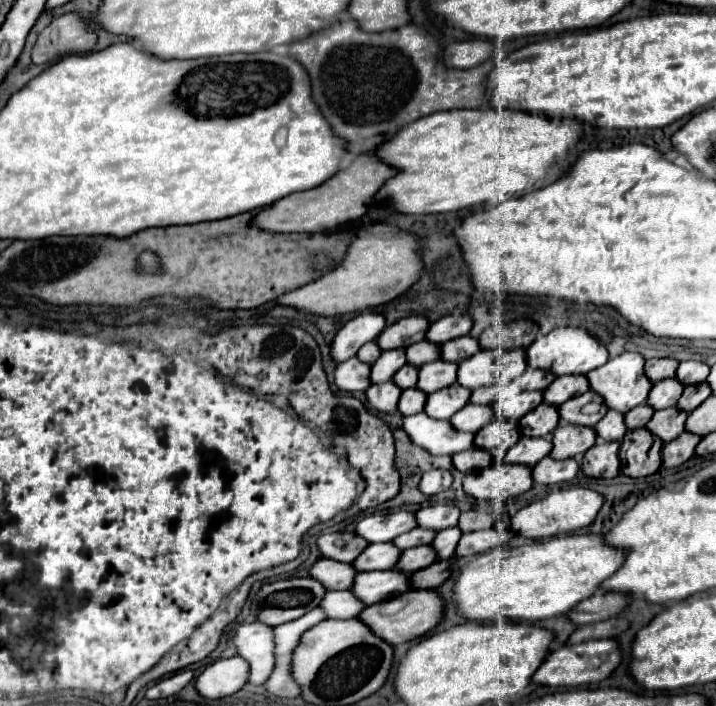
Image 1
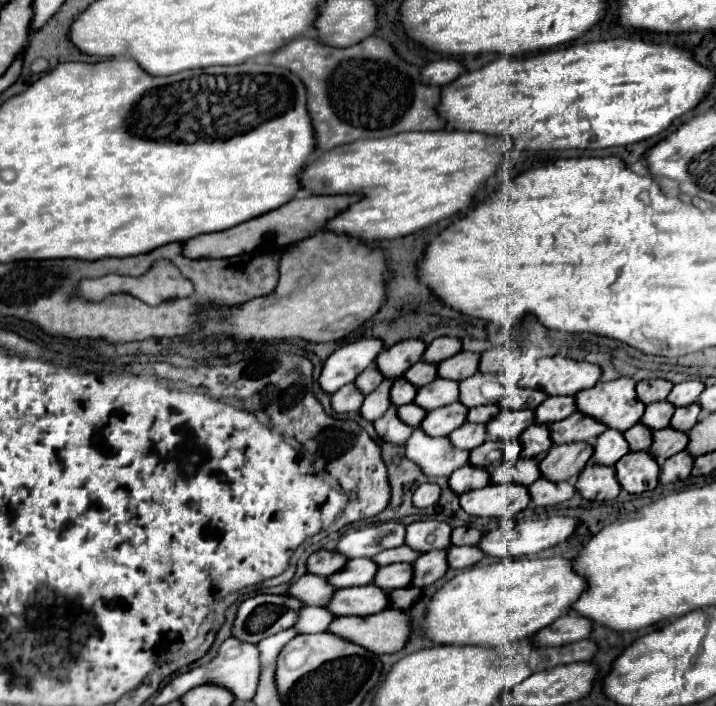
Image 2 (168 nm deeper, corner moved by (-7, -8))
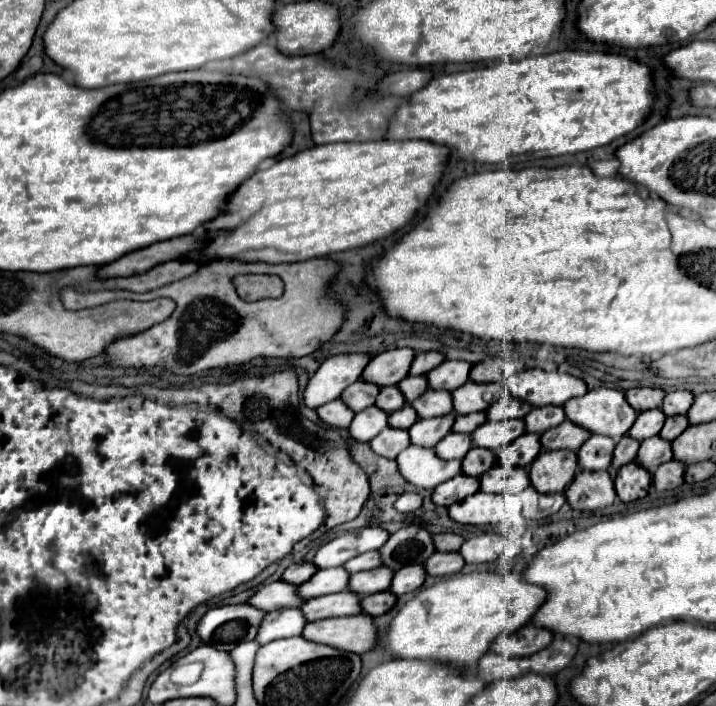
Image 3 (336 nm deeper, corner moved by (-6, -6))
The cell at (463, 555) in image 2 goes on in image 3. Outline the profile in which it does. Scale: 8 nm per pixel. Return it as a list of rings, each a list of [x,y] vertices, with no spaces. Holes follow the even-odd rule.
[[[437,551],[437,553],[433,553],[433,555],[425,561],[427,575],[435,575],[435,577],[459,573],[463,565],[465,565],[465,559],[463,559],[463,555],[461,555],[459,551],[451,551],[451,553]]]

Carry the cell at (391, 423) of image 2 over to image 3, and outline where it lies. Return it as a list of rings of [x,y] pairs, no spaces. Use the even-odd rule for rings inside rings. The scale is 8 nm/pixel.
[[[387,425],[377,437],[371,439],[369,445],[377,455],[395,459],[405,447],[411,445],[411,441],[409,441],[409,433],[405,429],[395,429],[395,427]]]

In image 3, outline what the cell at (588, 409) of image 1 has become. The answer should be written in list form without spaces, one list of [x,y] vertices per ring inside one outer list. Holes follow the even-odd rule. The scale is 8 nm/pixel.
[[[565,421],[559,427],[553,427],[541,435],[541,445],[545,449],[569,449],[569,451],[579,451],[579,447],[589,439],[589,431]]]

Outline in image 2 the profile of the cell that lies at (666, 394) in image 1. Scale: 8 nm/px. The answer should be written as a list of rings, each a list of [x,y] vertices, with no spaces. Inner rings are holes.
[[[660,401],[660,403],[652,403],[646,407],[644,417],[640,419],[640,423],[648,425],[648,429],[656,431],[656,429],[664,429],[670,425],[670,417],[674,413],[674,405],[668,401]]]

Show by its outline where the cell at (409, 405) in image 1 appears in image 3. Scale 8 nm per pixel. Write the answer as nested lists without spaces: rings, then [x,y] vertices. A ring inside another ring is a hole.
[[[405,405],[399,411],[389,415],[389,425],[397,427],[397,429],[409,429],[415,421],[417,421],[417,413],[411,405]]]

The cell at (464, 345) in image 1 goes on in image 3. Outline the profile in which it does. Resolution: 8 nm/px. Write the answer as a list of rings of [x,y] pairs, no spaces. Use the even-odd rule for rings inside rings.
[[[443,361],[427,375],[427,381],[431,389],[453,391],[461,387],[465,381],[469,381],[469,371],[471,371],[471,363],[467,361]]]

